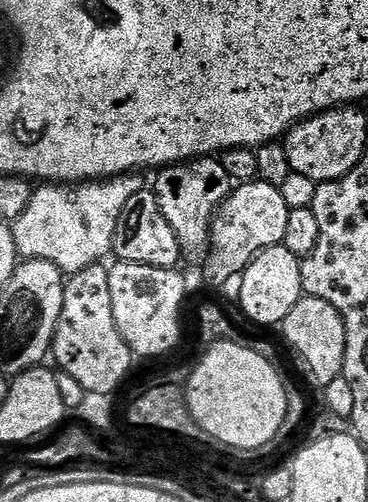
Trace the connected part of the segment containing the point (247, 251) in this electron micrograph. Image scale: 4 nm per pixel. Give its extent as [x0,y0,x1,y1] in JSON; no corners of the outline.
[202,181,289,286]

